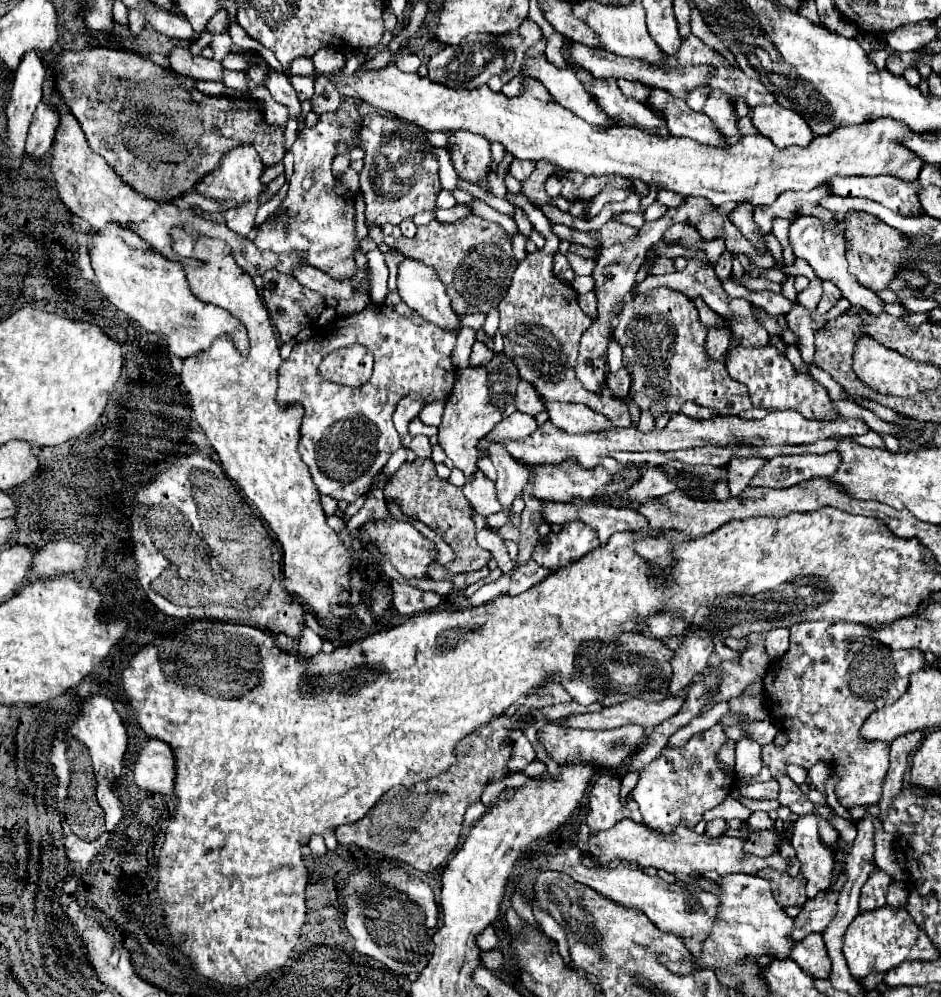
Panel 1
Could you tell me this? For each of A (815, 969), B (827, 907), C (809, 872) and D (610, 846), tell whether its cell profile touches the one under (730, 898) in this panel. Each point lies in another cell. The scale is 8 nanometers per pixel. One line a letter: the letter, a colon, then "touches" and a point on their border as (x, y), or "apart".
A: touches (791, 949)
B: touches (791, 932)
C: apart
D: touches (728, 873)

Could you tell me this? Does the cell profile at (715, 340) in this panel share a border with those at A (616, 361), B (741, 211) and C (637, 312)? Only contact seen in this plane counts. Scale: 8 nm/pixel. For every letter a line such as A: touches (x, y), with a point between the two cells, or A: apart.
A: apart
B: apart
C: touches (706, 351)

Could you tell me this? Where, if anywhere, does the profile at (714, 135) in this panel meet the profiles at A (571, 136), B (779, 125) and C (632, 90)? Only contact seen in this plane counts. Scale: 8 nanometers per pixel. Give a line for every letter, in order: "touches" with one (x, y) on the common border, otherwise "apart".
A: touches (698, 141)
B: apart
C: touches (648, 96)

